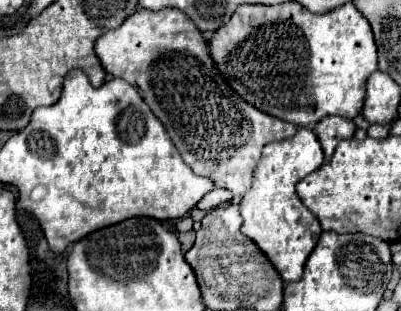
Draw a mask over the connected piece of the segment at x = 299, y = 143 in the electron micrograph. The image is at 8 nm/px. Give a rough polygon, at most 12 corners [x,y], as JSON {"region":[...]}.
{"region":[[313,128],[271,142],[239,202],[241,232],[283,282],[323,232],[295,184],[325,156]]}

